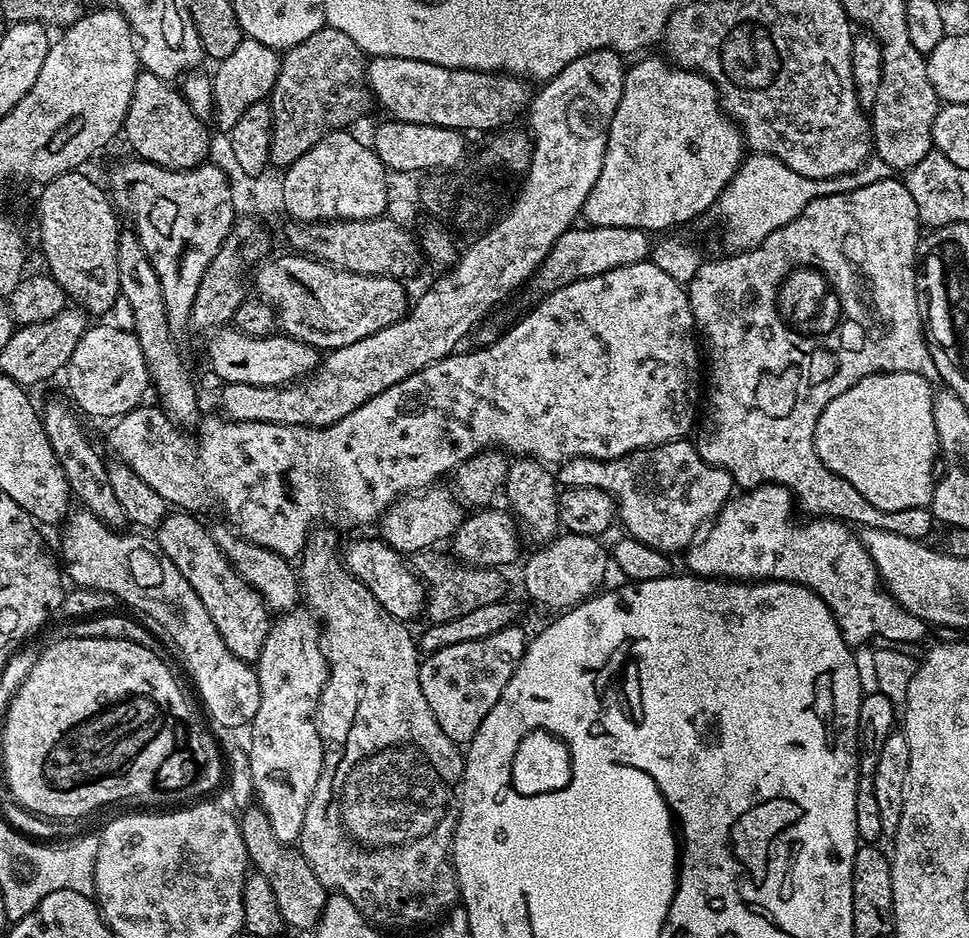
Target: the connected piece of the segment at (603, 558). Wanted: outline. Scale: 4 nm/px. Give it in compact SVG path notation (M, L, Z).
M564 532L548 544L537 547L524 564L524 588L536 604L544 608L567 610L575 608L589 596L601 591L600 583L610 569L610 558L601 541L594 536Z

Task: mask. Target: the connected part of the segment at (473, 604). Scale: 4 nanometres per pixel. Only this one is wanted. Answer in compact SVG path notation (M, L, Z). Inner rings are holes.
M425 550L413 552L410 556L410 567L421 580L426 589L426 616L433 624L451 622L454 618L462 618L462 614L470 614L470 610L478 610L478 606L486 606L501 599L505 595L504 584L500 581L500 572L490 568L473 568L471 564L461 564L451 555L436 552L440 550Z

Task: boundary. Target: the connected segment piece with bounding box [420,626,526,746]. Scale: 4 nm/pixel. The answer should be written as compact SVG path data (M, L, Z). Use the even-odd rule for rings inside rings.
M520 626L503 628L486 638L474 638L474 642L458 642L458 646L446 646L437 652L429 652L420 662L420 685L422 694L426 694L426 702L446 738L453 740L458 746L467 746L474 738L478 726L482 726L482 718L490 714L494 702L506 690L506 682L514 674L518 662L526 647L526 635Z

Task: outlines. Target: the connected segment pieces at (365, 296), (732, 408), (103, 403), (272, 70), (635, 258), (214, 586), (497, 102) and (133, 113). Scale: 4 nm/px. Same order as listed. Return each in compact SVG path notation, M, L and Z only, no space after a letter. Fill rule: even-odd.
M303 254L291 255L292 256L280 256L277 260L272 260L273 258L265 259L254 272L254 277L256 276L256 288L260 291L257 293L276 309L276 319L279 327L282 329L283 335L292 336L296 340L301 340L304 344L308 344L310 347L317 350L331 350L333 348L341 348L342 346L350 346L350 342L358 342L362 338L366 338L378 330L382 330L386 326L398 322L409 311L410 296L408 300L408 292L404 289L405 285L399 280L395 280L389 276L367 276L366 274L341 272L333 268L331 264L326 264L322 260L314 260L311 256L305 256Z
M889 178L883 180L882 182L874 182L870 186L862 186L858 190L853 192L839 192L833 196L820 196L816 200L812 200L806 206L806 210L802 210L802 214L798 214L798 218L794 218L786 226L782 226L778 230L774 230L767 236L762 243L757 246L757 248L749 248L747 250L737 251L735 254L728 254L732 256L724 256L721 260L708 260L705 259L701 263L700 267L697 268L694 278L691 282L686 285L686 291L688 293L688 301L690 302L690 310L692 311L692 322L695 328L695 331L699 333L702 337L704 335L704 340L708 343L708 360L706 356L706 400L708 396L708 404L712 409L708 412L708 420L701 419L698 424L698 428L701 428L701 432L697 431L694 436L694 443L698 454L702 459L708 464L712 464L715 468L724 468L730 475L732 475L733 485L739 486L741 489L747 490L750 488L756 488L759 484L780 484L783 488L789 488L794 497L795 503L800 504L805 508L809 513L807 514L812 518L827 518L830 520L842 520L845 524L849 526L857 526L861 529L865 528L877 528L878 530L890 530L894 534L902 534L903 536L908 536L912 540L920 540L924 538L924 535L931 530L932 524L934 525L934 517L927 507L925 508L916 508L916 509L906 509L898 510L897 512L887 512L886 510L876 509L870 504L850 484L846 479L839 477L838 474L832 473L822 462L822 459L819 458L818 454L815 452L815 424L818 422L819 415L822 414L825 410L827 403L832 402L834 398L837 398L844 391L849 390L856 382L861 378L868 375L878 375L883 372L913 372L914 374L920 374L925 377L925 379L936 382L940 380L940 375L938 374L938 366L934 366L934 358L930 354L928 349L928 341L924 338L924 326L922 323L922 296L918 291L918 249L920 247L920 242L922 239L922 223L919 218L918 208L914 204L914 199L910 196L910 190L907 188L905 181L903 179L896 180L897 178ZM796 264L809 264L812 268L800 268L796 269Z
M96 322L96 325L93 323L86 328L74 352L70 354L67 374L67 395L85 417L122 417L130 410L141 407L143 400L140 399L144 391L147 393L150 388L146 358L142 358L142 346L138 346L138 338L133 332L118 330L110 322Z
M244 39L234 49L230 58L219 61L215 65L216 73L211 73L213 86L213 102L215 104L214 123L224 131L231 133L232 127L250 110L250 106L267 101L272 95L272 87L278 78L280 56L277 49L262 46L262 42Z
M573 226L554 242L550 254L541 262L530 281L530 289L536 298L549 296L554 290L566 286L570 282L578 282L582 278L590 278L598 274L606 274L610 270L618 270L622 266L643 264L651 257L654 240L642 228L630 226Z
M183 510L169 511L168 515L164 517L164 521L160 523L154 530L154 539L159 546L161 552L166 554L166 558L170 558L170 562L174 562L174 566L178 566L178 574L182 574L182 578L186 578L186 582L190 582L190 586L194 586L194 594L198 594L198 598L202 598L202 606L206 606L206 614L210 614L210 618L214 618L214 626L218 626L218 634L222 636L222 642L226 644L226 650L230 650L230 654L234 654L240 660L246 660L249 662L255 662L260 659L262 654L262 646L264 645L264 639L268 633L270 627L270 610L265 606L264 599L260 597L258 593L234 570L234 566L225 558L222 554L222 550L214 542L211 531L206 527L204 529L203 519L197 518L193 513Z
M373 56L368 60L368 89L372 91L375 103L388 111L393 120L429 124L439 128L455 128L461 133L480 132L487 134L493 130L511 125L516 115L523 113L530 103L530 87L527 79L510 76L502 72L475 72L469 68L447 68L434 62L422 62L414 58L397 56Z
M141 71L134 82L134 94L130 98L128 113L124 119L122 129L123 139L128 139L128 144L133 148L135 155L142 160L148 160L151 164L157 164L163 168L196 168L197 165L205 163L208 156L208 132L205 121L194 116L190 106L184 100L183 95L169 83L169 81L158 78L154 74Z

